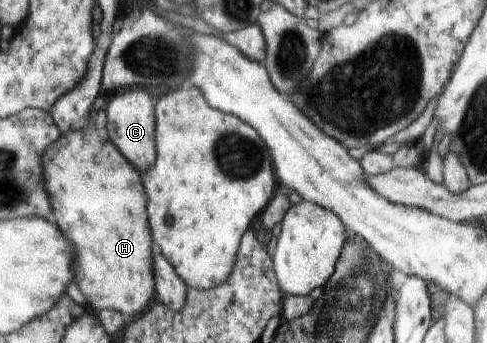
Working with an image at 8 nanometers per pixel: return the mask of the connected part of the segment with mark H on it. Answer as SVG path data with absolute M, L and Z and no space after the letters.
M91 125L83 130L62 133L63 140L47 152L47 184L51 184L51 196L55 196L55 216L52 218L75 244L75 282L86 298L87 307L92 310L113 309L135 319L135 314L141 314L149 306L153 294L157 294L157 302L171 310L179 310L186 301L186 284L166 256L157 252L151 260L151 232L147 224L149 197L145 194L146 189L143 190L143 176L113 142L101 140L97 131Z

